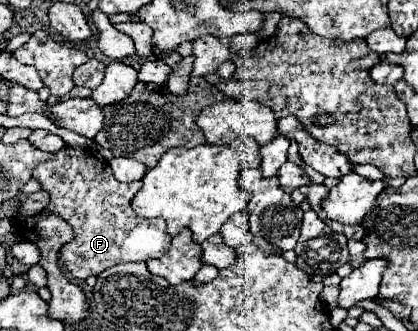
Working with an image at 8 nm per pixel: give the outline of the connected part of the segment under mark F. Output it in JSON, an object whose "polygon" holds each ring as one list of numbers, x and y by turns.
{"polygon":[[64,147,46,163,40,163,32,177,40,183,42,191,50,195,50,203,44,215,58,215,74,231,74,239,60,249,60,261,74,279,88,279,104,269,130,263,158,259,170,249,170,235,166,235,166,225,158,219,158,225,150,219,134,215,130,201,140,189,140,181,120,183,114,179,110,165,92,155,84,147]]}

